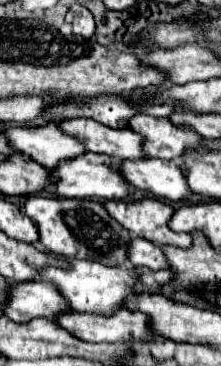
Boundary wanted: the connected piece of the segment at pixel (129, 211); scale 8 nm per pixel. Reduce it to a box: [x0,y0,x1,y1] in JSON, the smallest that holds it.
[103,197,191,245]

